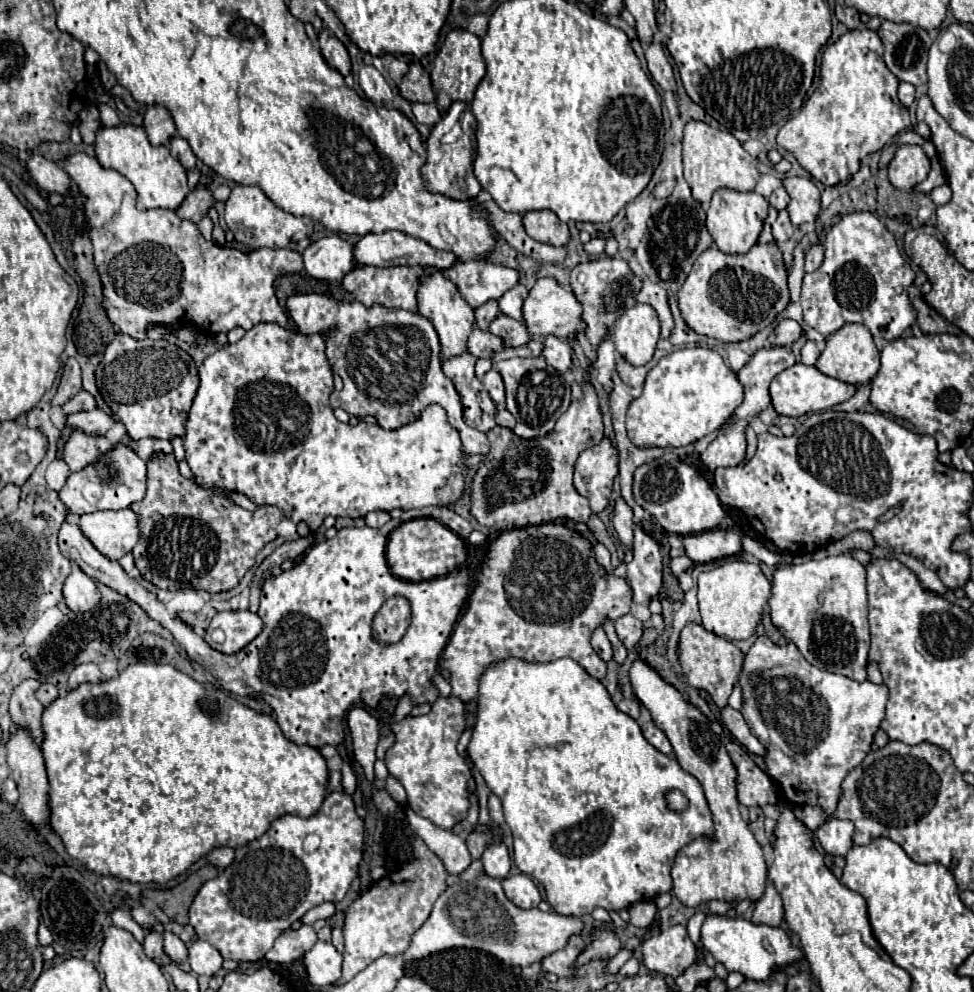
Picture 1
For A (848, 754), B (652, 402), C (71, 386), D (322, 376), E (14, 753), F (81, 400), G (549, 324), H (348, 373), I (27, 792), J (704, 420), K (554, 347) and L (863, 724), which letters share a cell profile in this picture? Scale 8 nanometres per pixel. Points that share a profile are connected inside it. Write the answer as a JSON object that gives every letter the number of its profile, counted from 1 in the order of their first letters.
{"A":1,"B":2,"C":3,"D":4,"E":5,"F":6,"G":7,"H":8,"I":5,"J":2,"K":9,"L":1}

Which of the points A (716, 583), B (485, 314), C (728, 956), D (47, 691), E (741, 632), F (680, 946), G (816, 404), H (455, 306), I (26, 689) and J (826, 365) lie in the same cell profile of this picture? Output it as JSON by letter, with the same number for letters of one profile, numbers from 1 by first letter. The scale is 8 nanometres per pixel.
{"A":1,"B":2,"C":3,"D":4,"E":1,"F":5,"G":6,"H":7,"I":8,"J":9}

